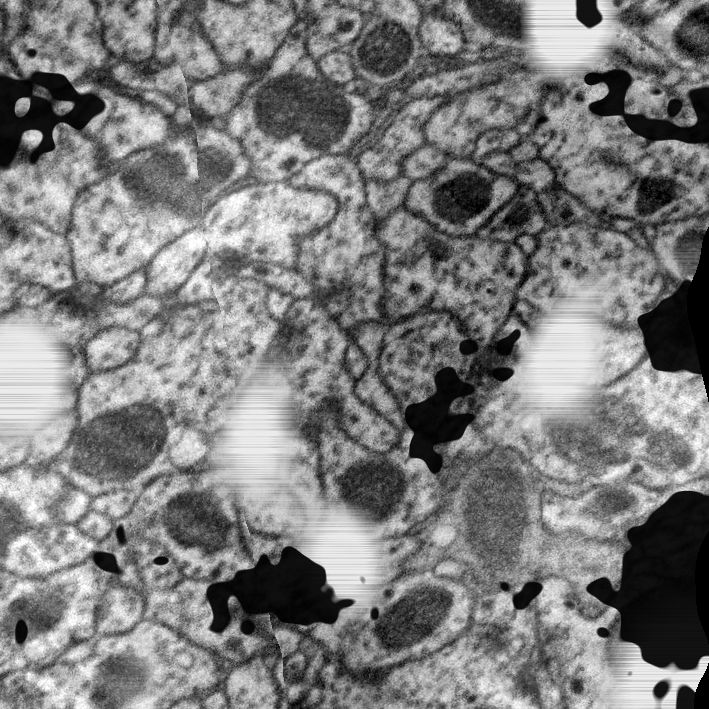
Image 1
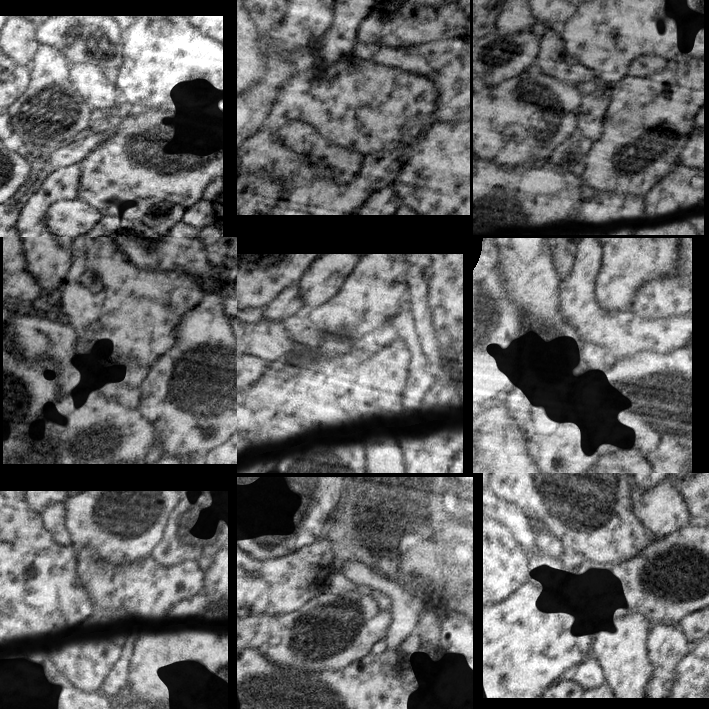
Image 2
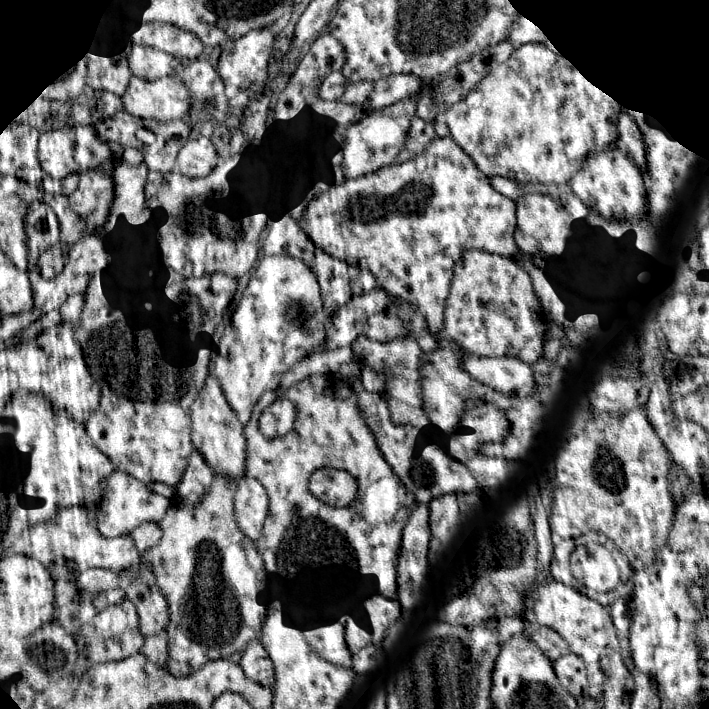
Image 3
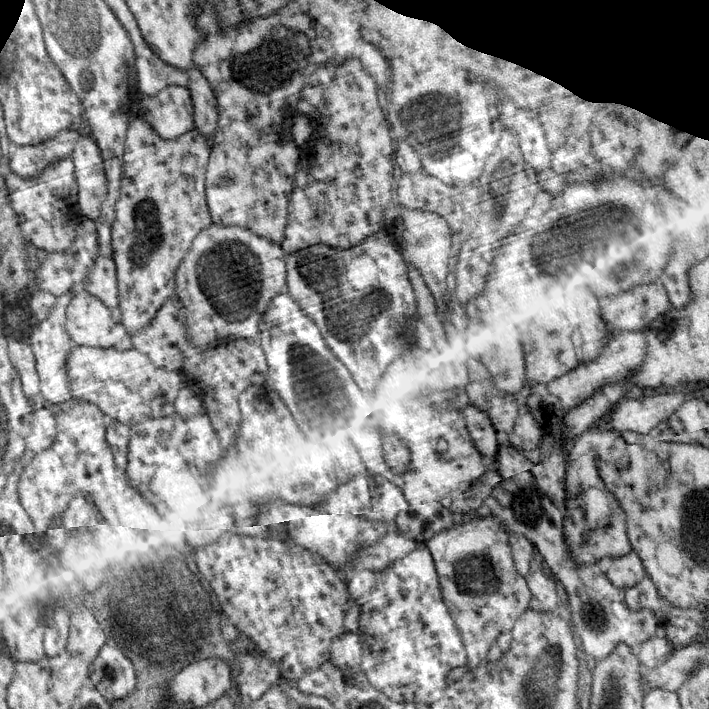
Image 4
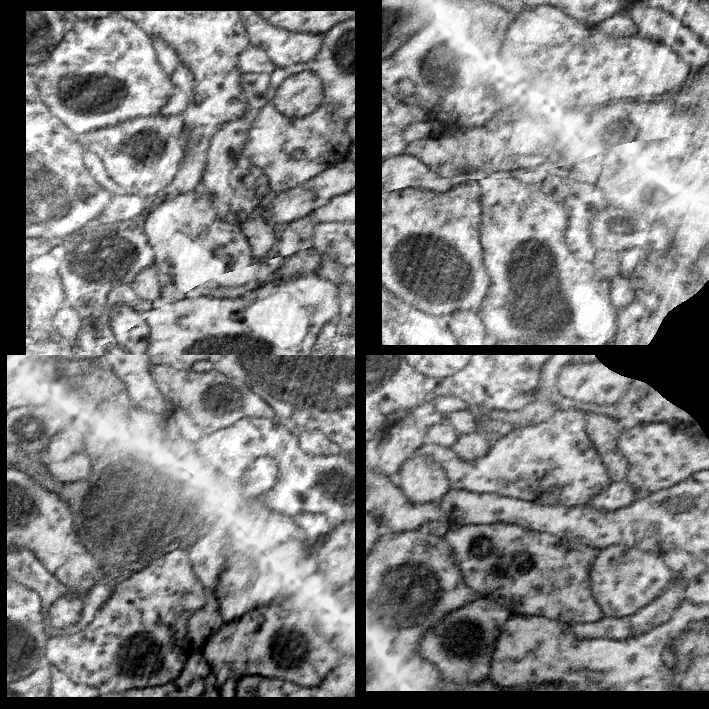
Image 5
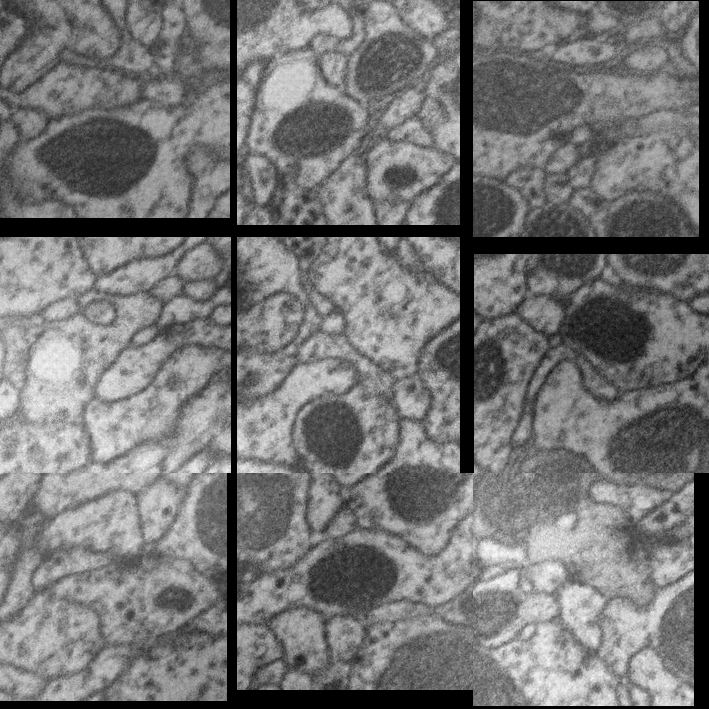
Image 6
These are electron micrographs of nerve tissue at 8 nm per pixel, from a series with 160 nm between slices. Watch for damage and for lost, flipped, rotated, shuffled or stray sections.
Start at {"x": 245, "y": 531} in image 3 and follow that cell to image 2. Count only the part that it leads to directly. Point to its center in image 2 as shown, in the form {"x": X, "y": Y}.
{"x": 242, "y": 372}

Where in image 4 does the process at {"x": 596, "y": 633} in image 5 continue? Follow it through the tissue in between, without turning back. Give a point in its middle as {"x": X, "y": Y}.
{"x": 203, "y": 103}

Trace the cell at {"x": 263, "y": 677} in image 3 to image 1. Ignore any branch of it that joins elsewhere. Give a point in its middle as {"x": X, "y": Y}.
{"x": 8, "y": 452}

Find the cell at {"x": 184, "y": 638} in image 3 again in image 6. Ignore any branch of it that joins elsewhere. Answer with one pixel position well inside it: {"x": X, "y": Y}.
{"x": 65, "y": 365}

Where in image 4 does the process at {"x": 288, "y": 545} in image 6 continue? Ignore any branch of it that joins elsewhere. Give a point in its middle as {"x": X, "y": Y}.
{"x": 221, "y": 373}

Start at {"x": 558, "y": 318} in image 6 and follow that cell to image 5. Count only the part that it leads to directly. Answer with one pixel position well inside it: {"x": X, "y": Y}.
{"x": 63, "y": 689}

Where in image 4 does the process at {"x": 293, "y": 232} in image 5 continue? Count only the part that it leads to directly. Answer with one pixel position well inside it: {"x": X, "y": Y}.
{"x": 502, "y": 409}

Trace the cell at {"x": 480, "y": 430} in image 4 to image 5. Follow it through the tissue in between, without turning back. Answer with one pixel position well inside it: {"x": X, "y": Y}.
{"x": 344, "y": 177}

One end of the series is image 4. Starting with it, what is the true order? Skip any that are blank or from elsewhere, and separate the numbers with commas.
4, 5, 6, 2, 1, 3

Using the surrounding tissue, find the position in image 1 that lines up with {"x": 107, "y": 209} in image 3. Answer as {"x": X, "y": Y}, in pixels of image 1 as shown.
{"x": 247, "y": 39}

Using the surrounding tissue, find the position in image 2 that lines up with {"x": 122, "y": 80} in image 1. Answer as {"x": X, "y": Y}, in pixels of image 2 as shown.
{"x": 36, "y": 306}

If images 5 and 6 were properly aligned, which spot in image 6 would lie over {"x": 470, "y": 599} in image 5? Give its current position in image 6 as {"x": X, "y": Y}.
{"x": 180, "y": 540}

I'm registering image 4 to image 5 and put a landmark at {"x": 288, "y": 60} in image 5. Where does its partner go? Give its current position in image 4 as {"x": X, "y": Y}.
{"x": 351, "y": 457}

